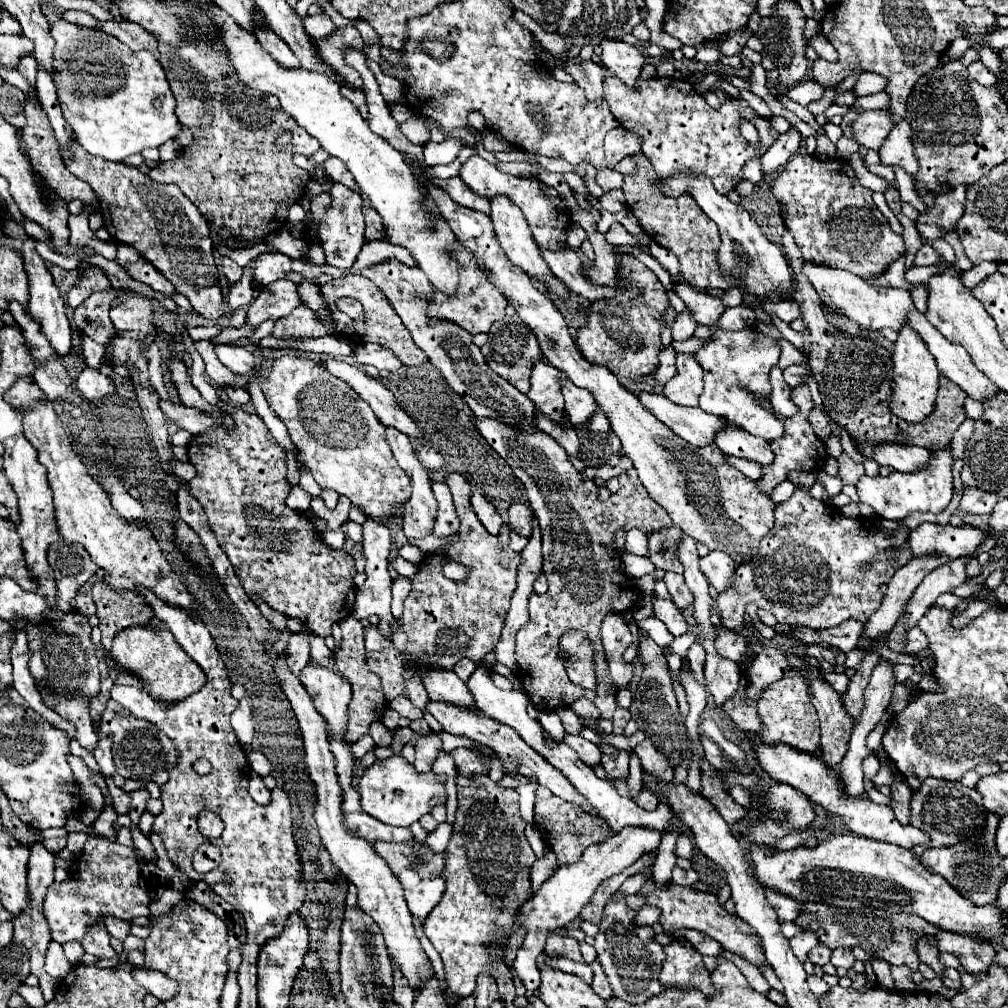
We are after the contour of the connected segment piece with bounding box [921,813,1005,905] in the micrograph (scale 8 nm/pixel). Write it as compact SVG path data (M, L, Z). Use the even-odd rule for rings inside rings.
M987 813L987 835L977 835L975 839L969 839L969 841L959 843L959 845L949 847L949 849L931 849L931 851L925 851L921 855L923 867L927 871L931 871L931 873L941 875L965 899L971 899L977 905L995 903L995 895L997 895L999 883L1003 883L1003 879L1005 879L1005 871L999 867L1001 859L991 851L991 847L995 847L993 835L995 835L997 823L999 823L999 817Z

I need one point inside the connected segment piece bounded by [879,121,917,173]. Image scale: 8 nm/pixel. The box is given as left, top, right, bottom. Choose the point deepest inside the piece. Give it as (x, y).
(897, 148)

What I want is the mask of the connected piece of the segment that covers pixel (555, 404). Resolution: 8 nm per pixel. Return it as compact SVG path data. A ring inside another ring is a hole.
M539 361L531 371L531 391L527 393L535 407L561 427L567 427L561 393L565 381L569 381L569 377L563 371Z

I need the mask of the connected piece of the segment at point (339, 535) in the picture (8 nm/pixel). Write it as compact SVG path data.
M339 527L339 529L335 529L335 531L327 529L327 531L325 531L325 543L327 543L329 547L333 547L333 549L341 549L343 543L345 543L343 527Z

